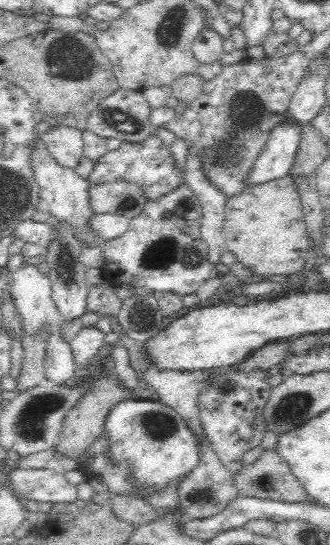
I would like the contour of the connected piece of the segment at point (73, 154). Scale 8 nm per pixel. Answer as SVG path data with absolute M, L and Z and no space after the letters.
M56 127L42 134L42 139L54 161L68 170L75 171L80 165L80 159L84 159L83 130Z

